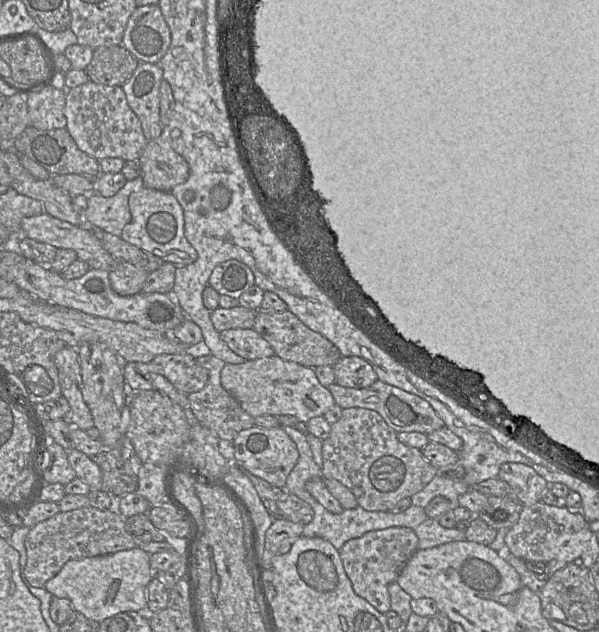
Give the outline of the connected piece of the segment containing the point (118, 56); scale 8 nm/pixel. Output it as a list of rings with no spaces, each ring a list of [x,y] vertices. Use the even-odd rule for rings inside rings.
[[[122,45],[101,46],[93,50],[91,62],[85,72],[94,83],[123,86],[133,75],[138,63]]]

